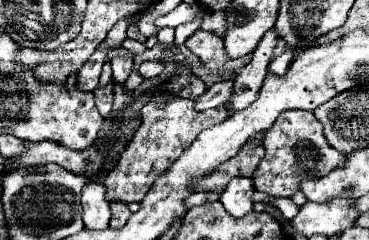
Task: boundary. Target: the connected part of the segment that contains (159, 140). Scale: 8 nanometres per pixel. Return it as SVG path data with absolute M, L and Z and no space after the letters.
M163 92L161 98L165 100L165 106L159 106L153 100L149 100L143 106L141 110L143 124L139 126L139 136L133 136L133 140L121 154L119 162L115 164L115 168L105 174L103 184L107 188L109 200L121 200L125 204L141 202L147 196L147 192L153 188L157 178L161 178L175 164L179 154L183 154L187 146L191 146L199 130L211 128L229 116L227 104L199 112L195 110L195 100L191 98L179 98L171 92Z

